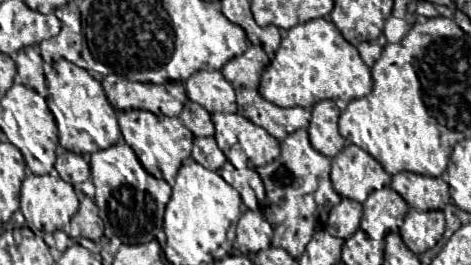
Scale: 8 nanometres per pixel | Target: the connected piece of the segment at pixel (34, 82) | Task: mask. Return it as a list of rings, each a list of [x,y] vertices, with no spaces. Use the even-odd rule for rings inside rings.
[[[28,46],[16,54],[16,68],[18,68],[18,78],[24,86],[34,88],[40,96],[48,96],[46,88],[46,78],[42,70],[42,56],[36,48]]]

